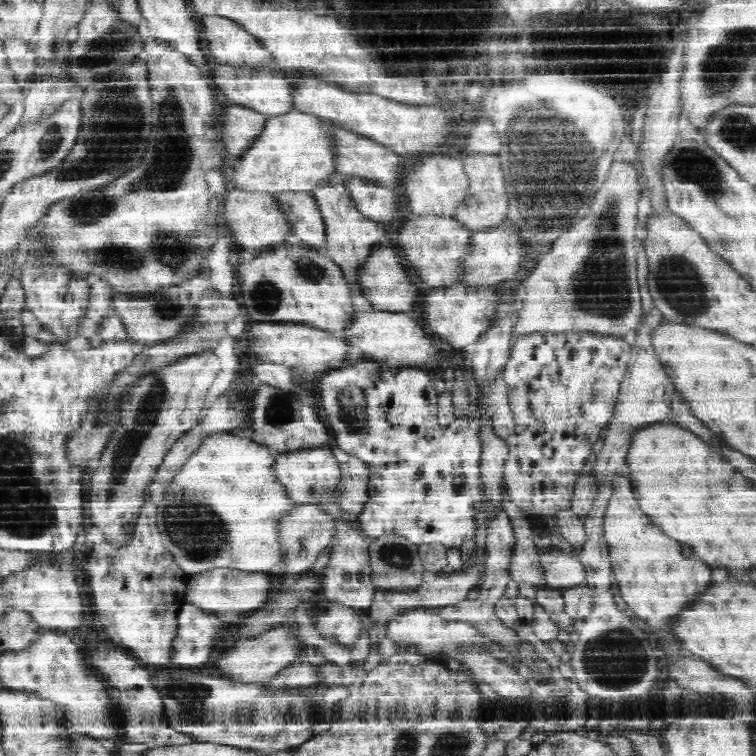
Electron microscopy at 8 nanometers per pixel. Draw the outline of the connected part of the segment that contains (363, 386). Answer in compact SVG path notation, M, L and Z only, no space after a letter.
M374 360L329 370L317 390L320 410L326 410L324 416L328 416L328 422L332 422L332 428L338 432L338 446L360 454L360 458L368 458L372 470L376 470L376 478L370 482L370 500L358 515L364 532L371 539L397 534L417 545L440 542L448 548L460 549L478 536L476 516L484 498L483 482L478 472L480 440L476 438L475 422L472 422L472 430L456 430L456 438L452 436L450 440L450 428L438 424L438 390L434 388L434 376L426 370L426 367L419 366L389 367L385 361Z

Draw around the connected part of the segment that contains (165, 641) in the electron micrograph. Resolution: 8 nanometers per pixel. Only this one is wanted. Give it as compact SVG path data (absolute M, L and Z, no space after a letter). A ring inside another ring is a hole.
M148 500L144 504L140 520L136 522L134 528L134 538L132 538L128 546L124 548L113 548L109 544L95 543L93 541L88 545L90 558L88 558L86 569L90 576L89 586L93 593L92 609L99 616L100 626L108 632L105 632L110 638L114 638L113 642L122 644L127 656L138 662L142 662L144 666L152 666L152 668L170 668L174 664L174 654L176 654L176 638L178 638L178 614L182 604L186 602L186 590L190 582L190 576L187 575L174 561L173 556L166 550L161 540L161 534L157 525L158 509L154 504L150 504Z

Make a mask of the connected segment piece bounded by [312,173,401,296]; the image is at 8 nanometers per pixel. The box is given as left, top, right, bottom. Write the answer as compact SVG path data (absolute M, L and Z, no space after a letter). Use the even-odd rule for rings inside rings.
M337 173L330 178L328 186L316 188L312 193L316 195L325 222L327 222L327 242L322 249L326 255L336 261L336 264L340 265L348 282L352 282L352 290L358 296L362 296L364 287L362 287L361 277L365 270L364 266L368 264L368 260L378 250L378 247L394 243L401 236L401 232L400 228L390 230L385 224L367 218L363 212L360 212L348 191L346 182L347 178Z

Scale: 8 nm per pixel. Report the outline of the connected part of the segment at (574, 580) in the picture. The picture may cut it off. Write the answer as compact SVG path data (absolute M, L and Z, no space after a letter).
M549 549L542 551L542 563L546 567L548 586L552 588L576 588L586 585L586 573L576 552Z

